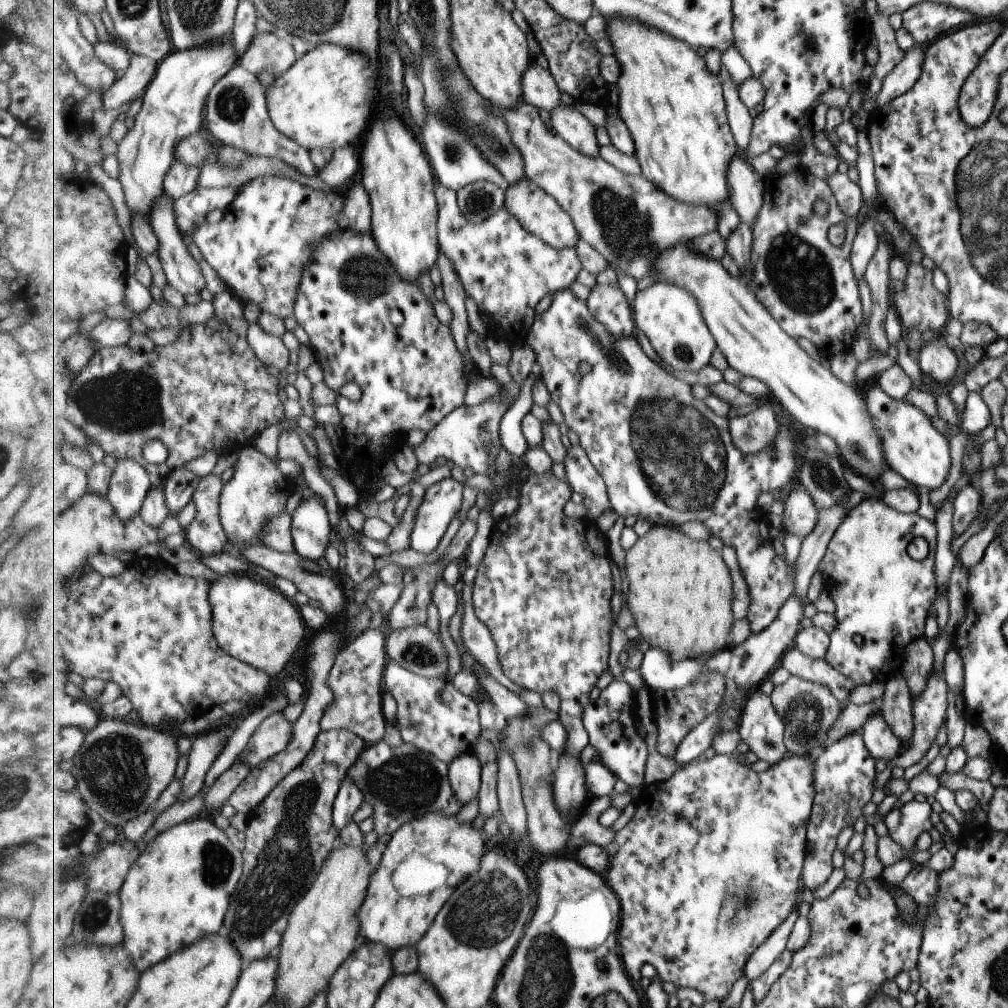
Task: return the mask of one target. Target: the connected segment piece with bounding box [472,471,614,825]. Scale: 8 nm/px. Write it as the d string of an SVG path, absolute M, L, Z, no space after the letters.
M553 471L547 474L530 472L519 492L519 512L495 520L489 535L489 546L477 566L472 596L477 618L489 628L498 648L503 670L521 688L543 694L555 692L560 698L559 721L567 730L567 754L561 754L554 774L555 801L561 814L572 825L577 808L584 806L589 796L586 769L581 765L581 752L590 744L583 722L589 694L597 686L599 676L607 672L611 652L611 598L613 572L608 542L596 520L567 517L563 512L571 500L572 485Z

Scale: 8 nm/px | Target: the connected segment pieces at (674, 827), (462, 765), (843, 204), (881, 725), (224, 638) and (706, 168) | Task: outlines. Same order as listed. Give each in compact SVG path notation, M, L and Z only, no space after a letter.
M736 752L728 755L716 754L712 758L701 755L699 758L683 765L669 780L644 785L641 793L635 798L635 812L632 819L616 832L615 842L618 846L616 855L611 859L609 872L605 877L609 886L622 903L622 923L619 929L619 940L622 958L627 974L631 978L646 982L641 976L641 966L651 964L657 972L655 979L661 982L672 982L677 987L694 988L704 995L707 1002L725 1000L735 982L743 978L747 960L755 954L755 950L767 942L767 938L793 914L801 902L801 889L804 862L808 846L808 825L811 818L811 806L814 783L811 780L813 762L810 756L790 755L779 764L772 765L766 771L755 772L749 768L745 760Z
M475 752L463 754L450 764L450 782L461 800L461 804L469 804L480 795L482 785L482 764Z
M835 170L827 176L827 182L831 182L831 190L835 190L835 198L839 198L839 209L843 210L843 216L855 218L863 206L863 200L859 185L853 184L846 172Z
M880 712L873 714L873 716L867 716L867 720L863 722L859 732L875 762L877 760L889 762L897 755L897 750L899 750L898 739L891 732L891 728L885 724Z
M248 574L219 575L219 580L210 584L211 612L214 614L214 633L219 646L223 647L231 656L267 672L270 676L279 676L287 662L291 660L293 652L301 648L301 640L305 640L307 630L305 622L299 614L297 604L289 597L285 598L279 590L265 584L265 580Z
M607 18L607 34L613 54L623 68L616 84L621 96L617 111L633 135L642 174L671 198L685 204L711 206L730 200L727 170L739 150L728 118L722 79L707 68L706 56L699 56L687 42L633 20Z

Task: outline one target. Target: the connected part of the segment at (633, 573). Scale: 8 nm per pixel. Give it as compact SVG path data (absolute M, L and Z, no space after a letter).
M655 525L647 536L638 537L634 547L626 552L625 569L629 584L626 604L635 620L633 634L669 655L687 650L691 659L707 658L730 648L735 622L731 610L733 582L719 549L712 548L707 541L682 534L676 527Z

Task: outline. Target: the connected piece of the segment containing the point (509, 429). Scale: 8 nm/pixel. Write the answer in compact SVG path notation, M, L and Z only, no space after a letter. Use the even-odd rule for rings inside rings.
M539 371L531 373L531 376L520 385L518 397L510 405L507 414L501 420L501 444L513 458L523 458L529 449L529 444L523 434L522 422L523 418L529 414L529 410L533 408L533 388L539 380L542 380Z

